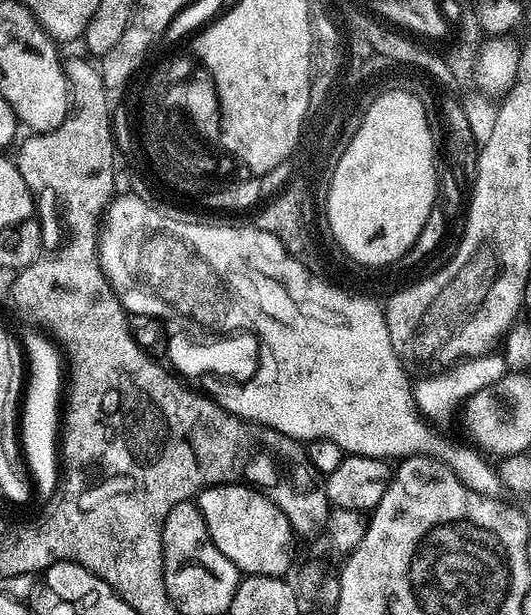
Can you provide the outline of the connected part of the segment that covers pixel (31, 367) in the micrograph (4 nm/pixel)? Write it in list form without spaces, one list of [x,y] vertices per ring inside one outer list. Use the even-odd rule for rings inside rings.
[[[31,330],[24,338],[27,347],[27,384],[21,408],[21,446],[31,472],[31,482],[36,488],[36,496],[41,502],[50,500],[59,483],[59,429],[61,426],[61,401],[63,381],[61,382],[61,352],[42,331]]]

